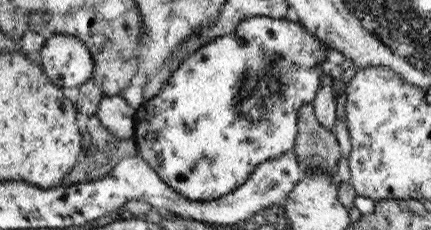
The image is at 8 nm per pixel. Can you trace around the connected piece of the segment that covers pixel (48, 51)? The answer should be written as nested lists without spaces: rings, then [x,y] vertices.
[[[47,35],[39,55],[41,67],[58,87],[74,91],[82,83],[92,80],[95,73],[91,48],[76,36]]]

